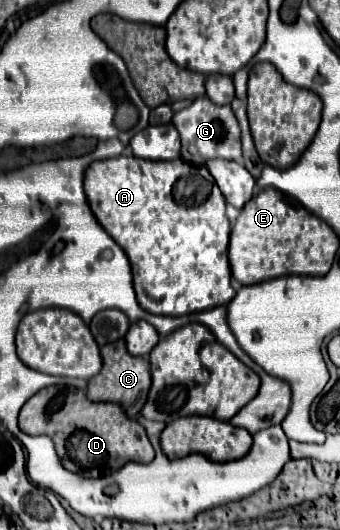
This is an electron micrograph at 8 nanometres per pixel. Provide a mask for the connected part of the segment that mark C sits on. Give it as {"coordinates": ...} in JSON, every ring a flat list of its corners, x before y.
{"coordinates":[[116,340,114,344,106,344,100,348,102,352,102,372,98,376,92,376,88,380,88,398,94,402,116,402,122,406,122,410,130,416,136,418,142,410,142,404,146,402,148,390,150,390,150,362,148,358,142,356,130,356,126,352,126,342]]}

